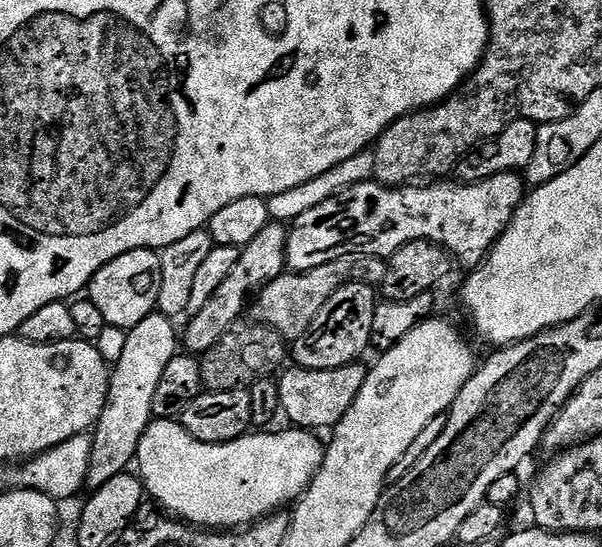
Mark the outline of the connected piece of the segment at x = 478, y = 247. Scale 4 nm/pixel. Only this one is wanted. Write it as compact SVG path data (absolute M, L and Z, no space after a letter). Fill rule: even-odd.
M499 172L496 176L478 182L480 184L427 182L422 186L388 186L372 178L349 186L333 198L321 202L321 206L305 210L305 214L298 216L290 225L287 234L287 268L293 272L308 272L317 266L325 266L325 262L333 262L349 254L389 258L409 242L432 240L440 244L458 263L460 260L467 270L474 270L483 263L484 258L491 253L491 247L510 226L525 195L525 180L518 172Z

